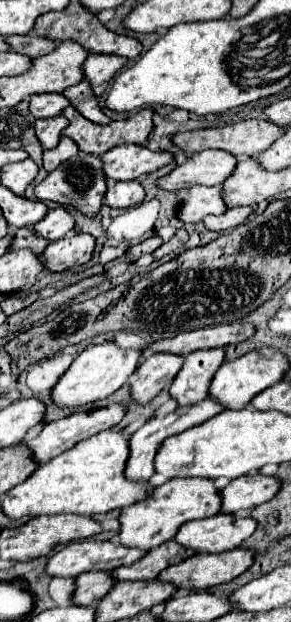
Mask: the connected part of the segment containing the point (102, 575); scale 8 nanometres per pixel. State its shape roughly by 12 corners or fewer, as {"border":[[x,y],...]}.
{"border":[[109,571],[79,575],[75,605],[97,605],[115,585]]}

